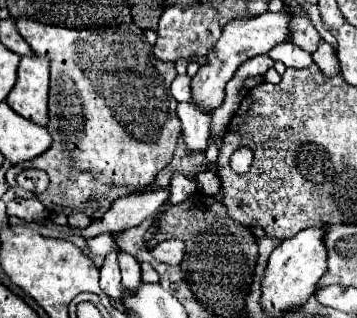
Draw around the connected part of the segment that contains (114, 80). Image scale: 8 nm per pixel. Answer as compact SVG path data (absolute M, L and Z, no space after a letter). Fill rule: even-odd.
M19 19L17 21L17 29L21 33L21 37L31 45L33 53L35 55L41 55L41 57L47 57L51 61L51 89L49 89L49 123L47 123L47 129L53 137L53 145L47 149L47 153L31 159L31 161L25 161L23 169L29 169L29 167L35 167L35 169L43 169L51 183L49 183L49 189L41 195L35 195L43 205L45 209L53 211L53 213L65 213L65 215L73 215L73 213L85 213L87 217L91 219L101 219L103 213L111 207L111 203L117 199L117 197L123 197L123 195L133 195L133 193L145 193L147 187L151 187L155 183L155 177L157 173L173 159L173 153L177 149L177 139L181 135L181 125L179 125L179 119L177 119L177 101L171 97L171 81L177 77L177 71L175 71L175 63L163 63L163 61L157 61L153 51L151 51L151 45L147 43L145 39L145 33L135 25L135 23L121 23L121 25L115 25L115 27L101 27L101 29L63 29L63 27L51 27L51 25L43 25L43 23L35 23L35 21L29 21L29 19ZM91 195L99 195L101 197L101 205L89 205L87 199Z

